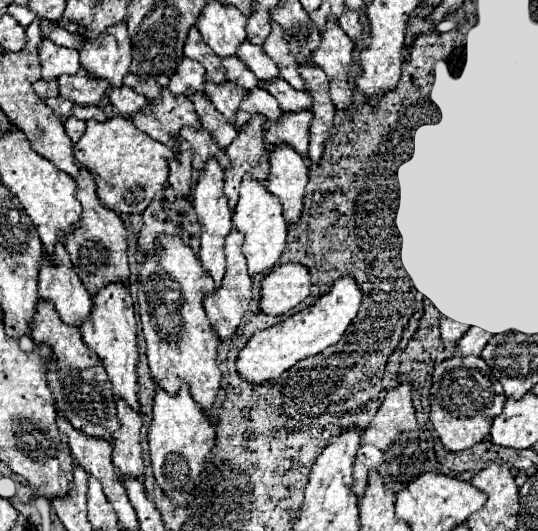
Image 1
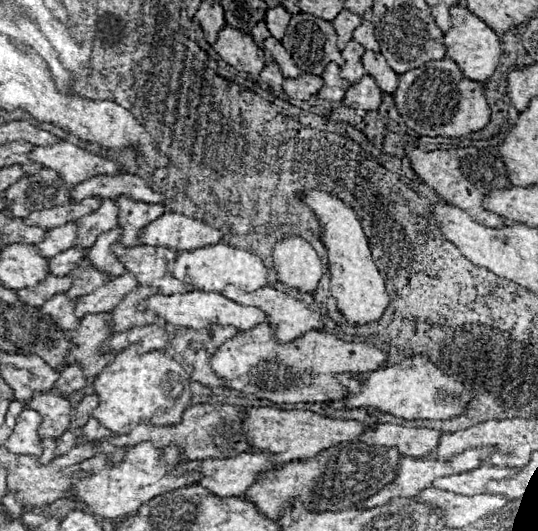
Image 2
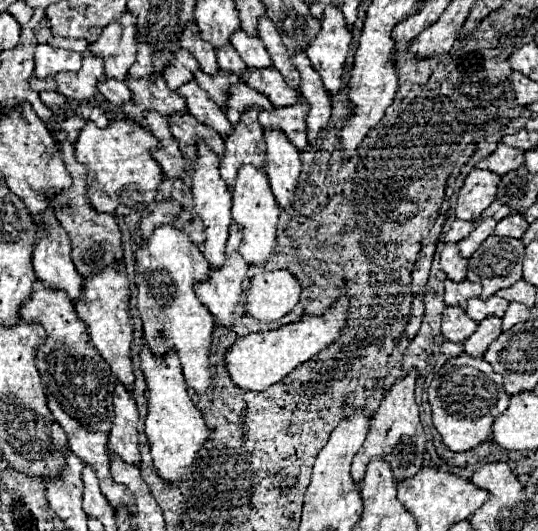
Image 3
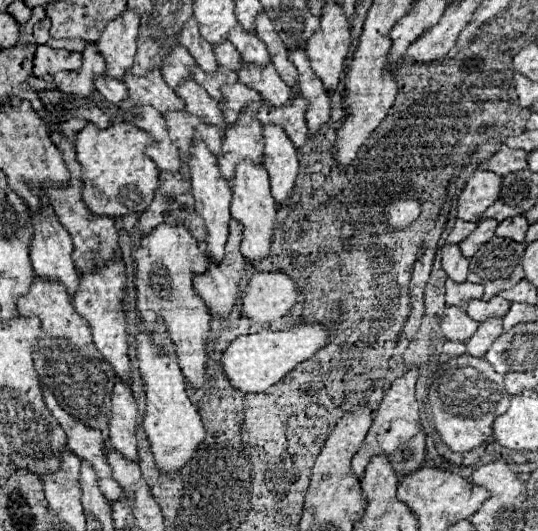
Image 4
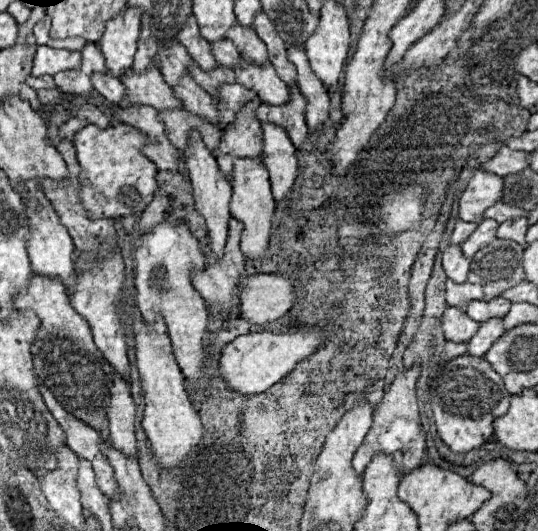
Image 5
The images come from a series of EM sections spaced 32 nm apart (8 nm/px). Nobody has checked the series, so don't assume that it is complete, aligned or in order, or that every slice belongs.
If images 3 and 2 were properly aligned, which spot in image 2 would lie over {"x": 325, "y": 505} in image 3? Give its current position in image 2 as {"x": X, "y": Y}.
{"x": 515, "y": 258}

